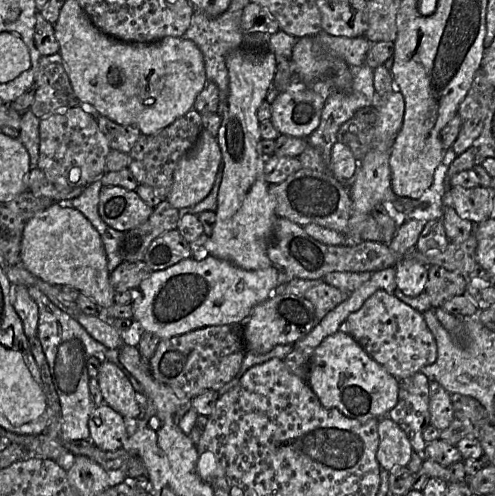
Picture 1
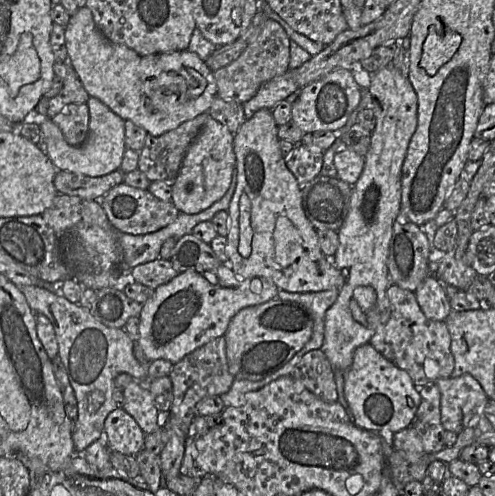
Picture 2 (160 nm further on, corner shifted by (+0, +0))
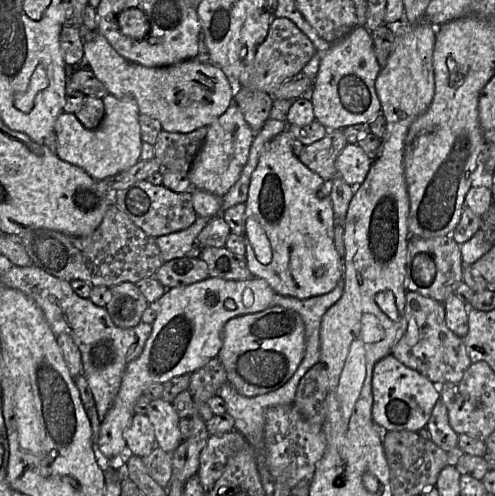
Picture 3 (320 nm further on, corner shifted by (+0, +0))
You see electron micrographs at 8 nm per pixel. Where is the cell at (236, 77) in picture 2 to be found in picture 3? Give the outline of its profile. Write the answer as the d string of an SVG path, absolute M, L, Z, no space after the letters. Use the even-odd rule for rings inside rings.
M274 17L265 40L258 46L251 66L239 78L243 88L255 89L268 93L277 89L285 81L298 73L317 53L311 40L287 18Z

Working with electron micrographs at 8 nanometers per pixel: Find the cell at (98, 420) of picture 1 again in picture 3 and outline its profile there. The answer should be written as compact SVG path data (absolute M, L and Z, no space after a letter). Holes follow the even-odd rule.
M144 414L133 415L130 425L124 431L124 439L129 454L143 457L151 453L156 446L154 427Z

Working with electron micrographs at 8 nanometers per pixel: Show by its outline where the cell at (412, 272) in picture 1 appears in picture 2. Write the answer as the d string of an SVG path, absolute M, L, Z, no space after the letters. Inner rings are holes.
M434 275L428 276L414 294L421 310L428 318L445 322L452 311L450 297Z

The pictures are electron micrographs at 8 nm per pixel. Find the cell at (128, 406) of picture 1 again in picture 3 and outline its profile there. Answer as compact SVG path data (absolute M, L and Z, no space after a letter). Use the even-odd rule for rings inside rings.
M160 398L150 402L146 416L154 427L156 446L171 454L182 441L177 412Z

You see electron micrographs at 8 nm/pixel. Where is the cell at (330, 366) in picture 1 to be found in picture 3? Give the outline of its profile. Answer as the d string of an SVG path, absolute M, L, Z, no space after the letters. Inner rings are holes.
M391 354L376 362L372 374L372 418L385 431L417 432L426 427L434 405L440 400L439 384L405 366Z

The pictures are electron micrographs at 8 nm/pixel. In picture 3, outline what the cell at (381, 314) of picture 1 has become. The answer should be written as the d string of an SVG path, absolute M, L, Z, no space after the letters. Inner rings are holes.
M410 291L406 293L404 314L391 355L431 382L441 384L460 381L472 363L462 338L446 325L443 303Z

